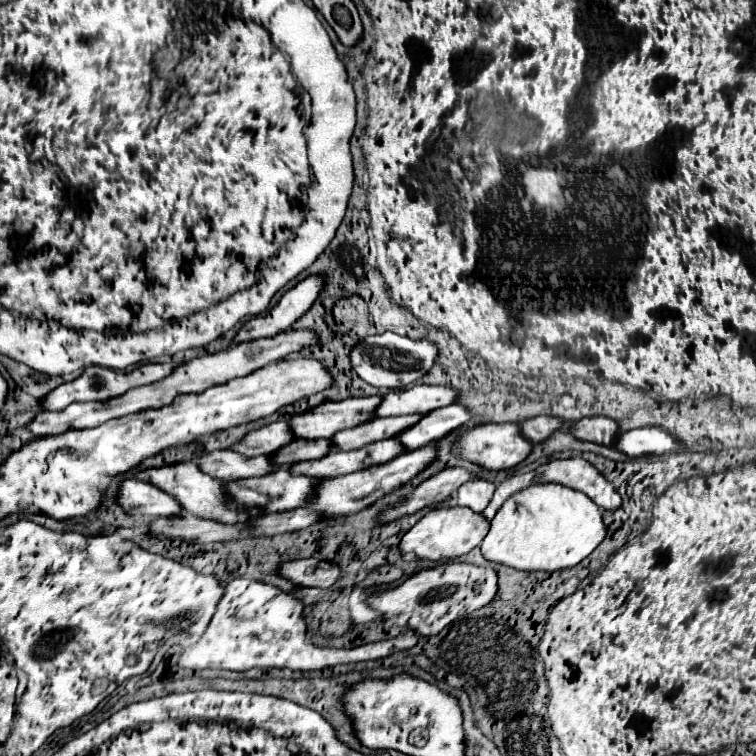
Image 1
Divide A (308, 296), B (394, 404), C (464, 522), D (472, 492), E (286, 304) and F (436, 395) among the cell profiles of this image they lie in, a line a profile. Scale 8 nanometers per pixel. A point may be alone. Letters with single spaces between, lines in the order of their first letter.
A E
B F
C
D

